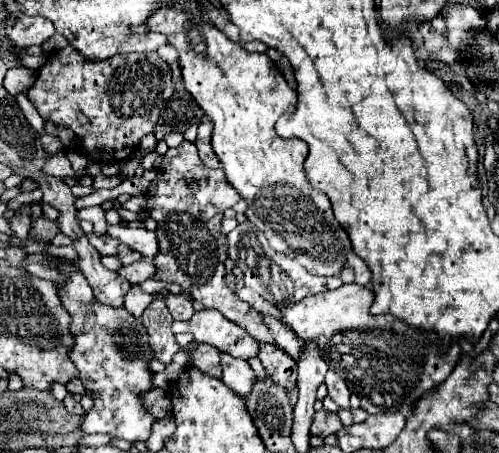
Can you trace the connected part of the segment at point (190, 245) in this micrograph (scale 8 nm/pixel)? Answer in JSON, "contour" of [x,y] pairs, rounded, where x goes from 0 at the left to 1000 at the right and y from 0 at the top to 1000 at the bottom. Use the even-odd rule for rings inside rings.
{"contour":[[[365,311],[365,320],[337,329],[325,347],[325,360],[313,373],[313,395],[297,408],[293,422],[293,466],[305,483],[313,483],[313,523],[317,523],[317,563],[301,576],[313,589],[305,616],[337,620],[365,634],[373,651],[389,664],[401,664],[409,678],[437,682],[461,709],[473,709],[517,753],[549,757],[565,766],[577,784],[597,792],[605,775],[605,753],[593,735],[577,731],[557,704],[521,700],[509,682],[501,682],[489,664],[469,656],[469,642],[453,634],[449,620],[449,576],[457,567],[457,536],[441,510],[445,470],[481,444],[481,430],[457,408],[445,373],[417,373],[393,333],[393,320],[381,311]],[[381,377],[389,386],[389,404],[397,422],[385,422],[369,395],[369,382]],[[425,448],[437,470],[425,483],[401,479],[401,457]]]}

